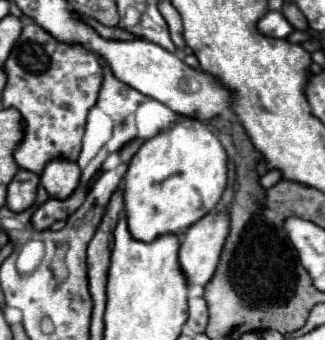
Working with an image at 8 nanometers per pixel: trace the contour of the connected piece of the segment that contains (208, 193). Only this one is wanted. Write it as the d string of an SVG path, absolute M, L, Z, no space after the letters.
M181 117L169 131L147 139L123 177L123 213L133 239L151 243L159 235L179 235L211 213L227 185L227 153L219 137L201 121Z

